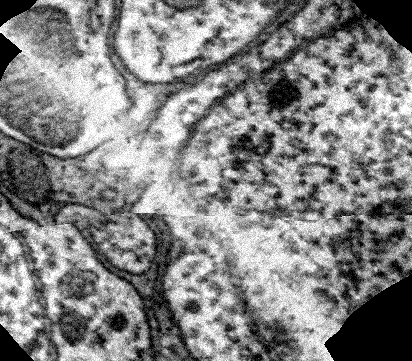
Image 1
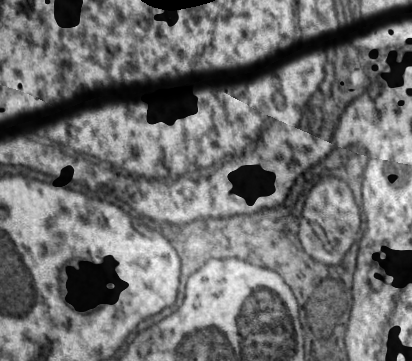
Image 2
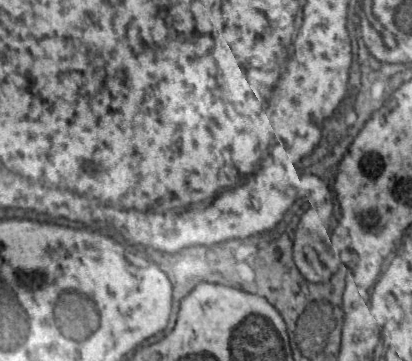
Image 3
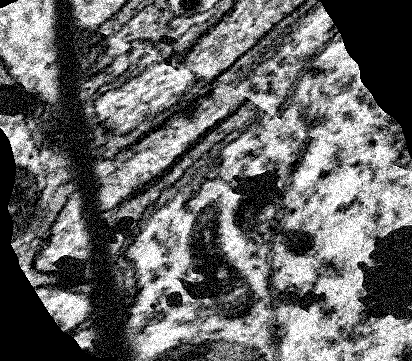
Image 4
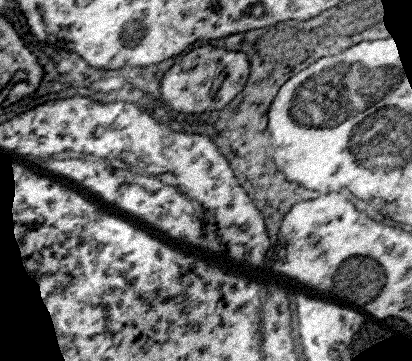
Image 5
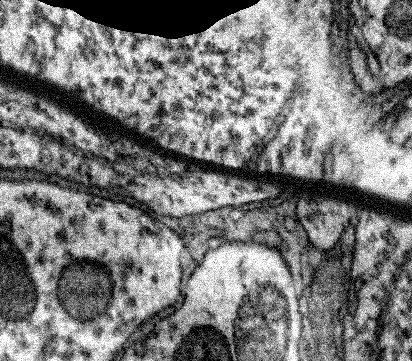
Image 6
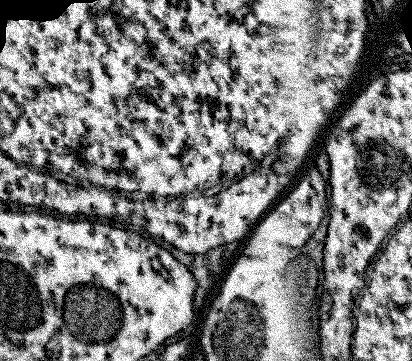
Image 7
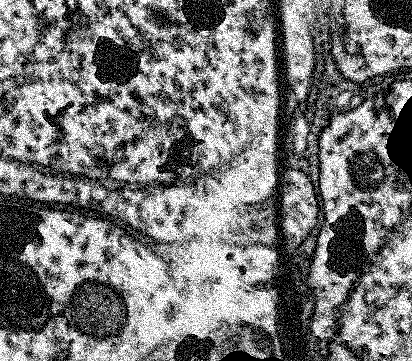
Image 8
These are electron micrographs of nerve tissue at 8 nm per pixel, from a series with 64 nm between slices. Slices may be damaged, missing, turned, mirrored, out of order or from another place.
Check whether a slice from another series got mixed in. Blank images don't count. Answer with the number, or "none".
4

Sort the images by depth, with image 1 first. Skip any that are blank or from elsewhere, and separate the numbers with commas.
1, 3, 2, 5, 6, 8, 7

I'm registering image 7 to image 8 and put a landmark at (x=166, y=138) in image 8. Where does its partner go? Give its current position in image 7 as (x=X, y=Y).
(x=184, y=156)

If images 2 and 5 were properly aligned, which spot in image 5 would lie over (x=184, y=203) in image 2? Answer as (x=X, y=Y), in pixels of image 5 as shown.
(x=243, y=222)

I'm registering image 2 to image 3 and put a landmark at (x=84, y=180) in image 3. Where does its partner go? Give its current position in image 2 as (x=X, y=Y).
(x=87, y=143)

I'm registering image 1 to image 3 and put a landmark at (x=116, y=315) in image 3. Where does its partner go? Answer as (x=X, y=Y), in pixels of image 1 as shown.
(x=154, y=20)

